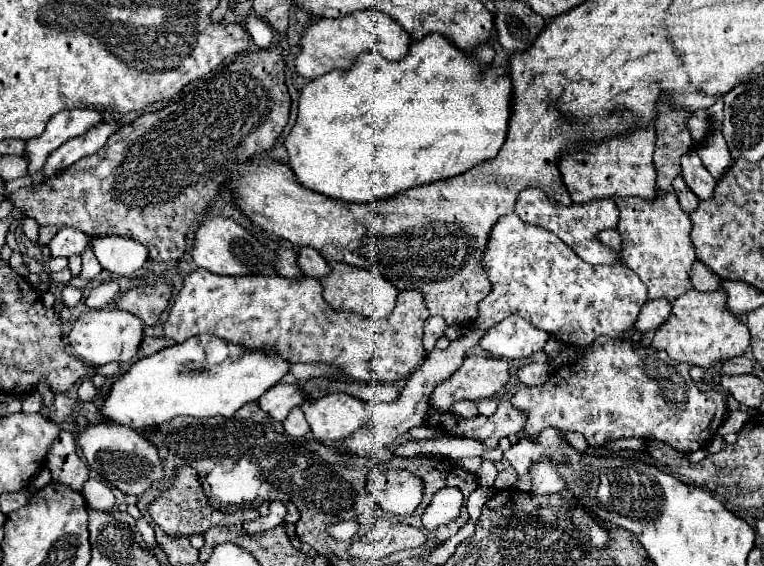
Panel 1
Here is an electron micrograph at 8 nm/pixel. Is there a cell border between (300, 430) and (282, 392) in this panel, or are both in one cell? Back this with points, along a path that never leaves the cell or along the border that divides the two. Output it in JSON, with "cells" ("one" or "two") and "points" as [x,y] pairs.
{"cells":"two","points":[[282,422],[287,418],[287,415],[291,412],[291,409],[294,409],[296,406],[301,406]]}

